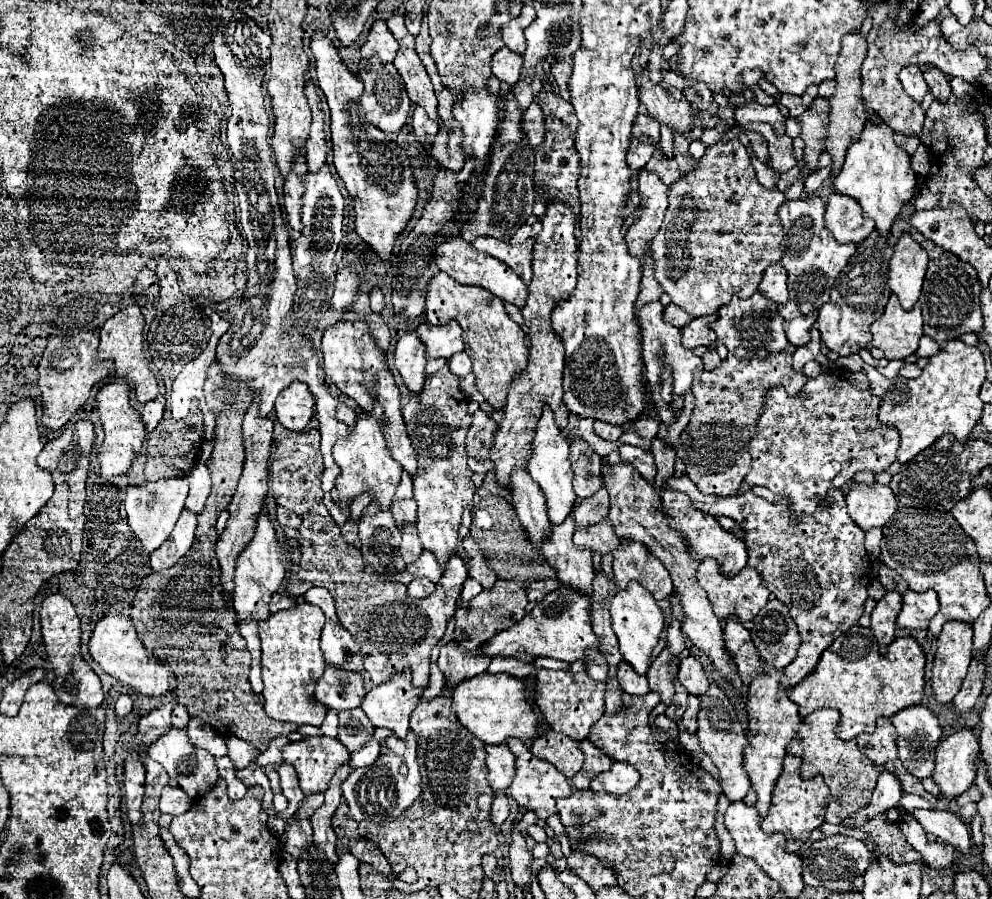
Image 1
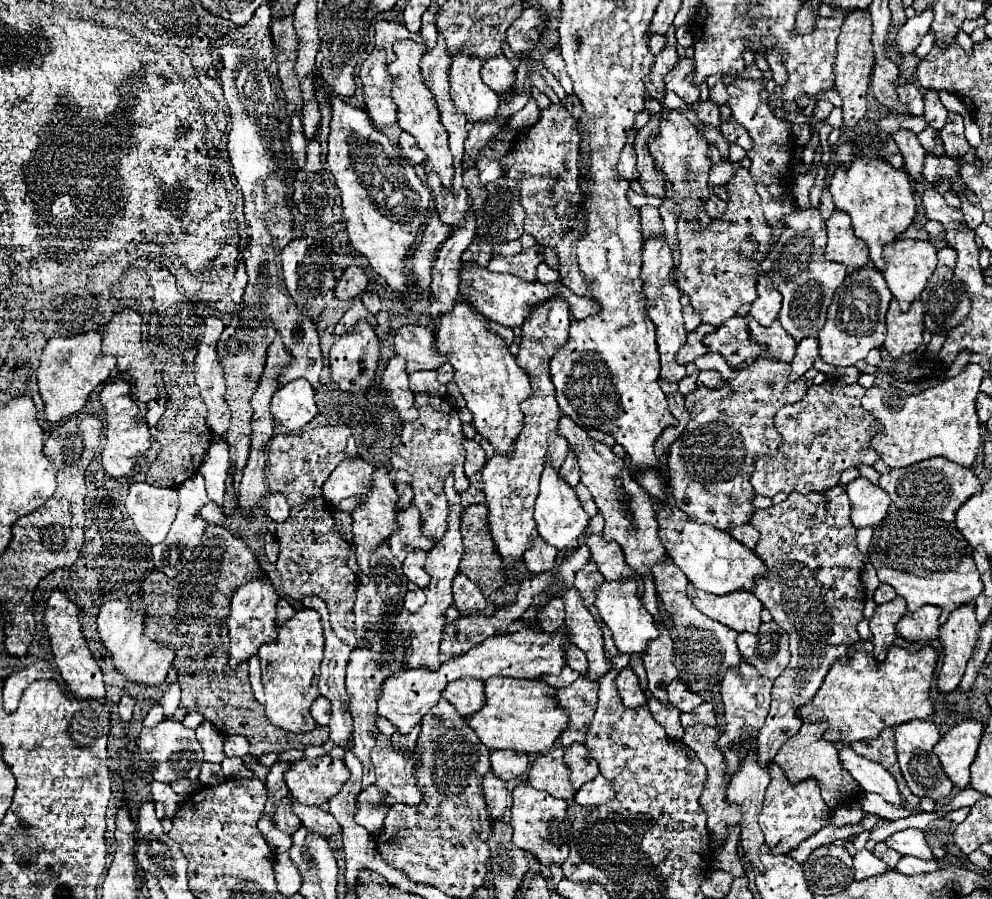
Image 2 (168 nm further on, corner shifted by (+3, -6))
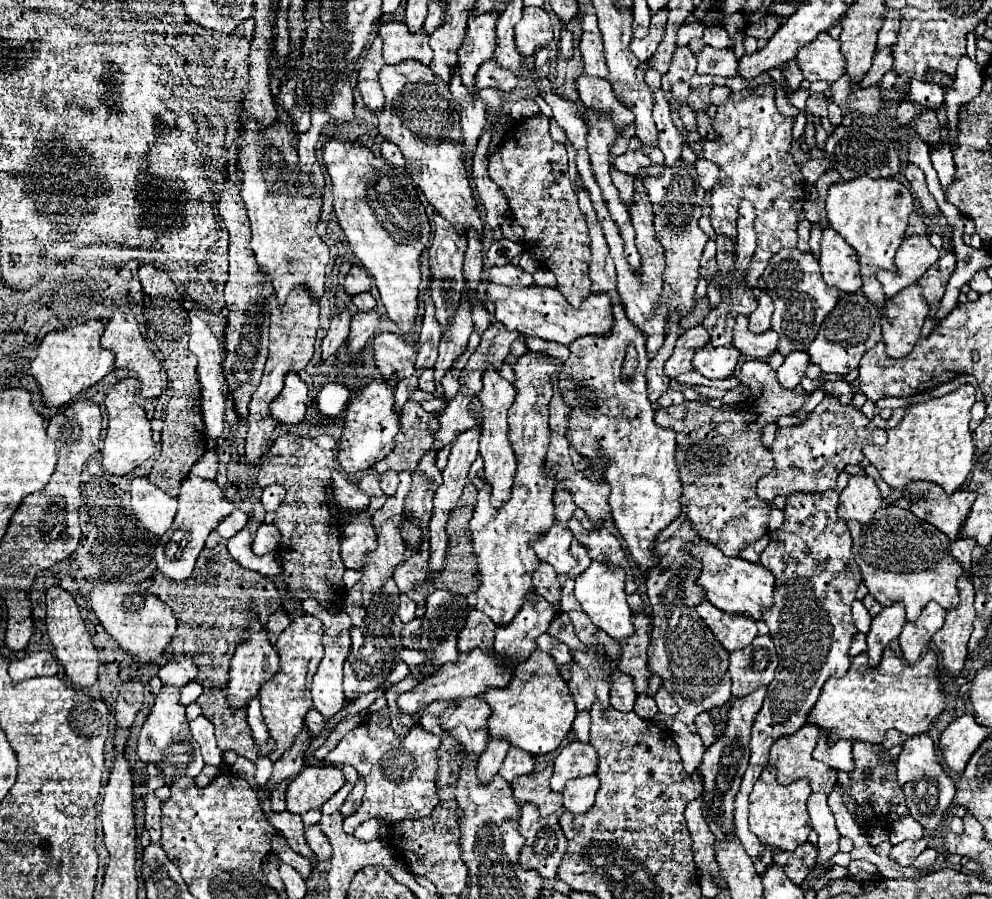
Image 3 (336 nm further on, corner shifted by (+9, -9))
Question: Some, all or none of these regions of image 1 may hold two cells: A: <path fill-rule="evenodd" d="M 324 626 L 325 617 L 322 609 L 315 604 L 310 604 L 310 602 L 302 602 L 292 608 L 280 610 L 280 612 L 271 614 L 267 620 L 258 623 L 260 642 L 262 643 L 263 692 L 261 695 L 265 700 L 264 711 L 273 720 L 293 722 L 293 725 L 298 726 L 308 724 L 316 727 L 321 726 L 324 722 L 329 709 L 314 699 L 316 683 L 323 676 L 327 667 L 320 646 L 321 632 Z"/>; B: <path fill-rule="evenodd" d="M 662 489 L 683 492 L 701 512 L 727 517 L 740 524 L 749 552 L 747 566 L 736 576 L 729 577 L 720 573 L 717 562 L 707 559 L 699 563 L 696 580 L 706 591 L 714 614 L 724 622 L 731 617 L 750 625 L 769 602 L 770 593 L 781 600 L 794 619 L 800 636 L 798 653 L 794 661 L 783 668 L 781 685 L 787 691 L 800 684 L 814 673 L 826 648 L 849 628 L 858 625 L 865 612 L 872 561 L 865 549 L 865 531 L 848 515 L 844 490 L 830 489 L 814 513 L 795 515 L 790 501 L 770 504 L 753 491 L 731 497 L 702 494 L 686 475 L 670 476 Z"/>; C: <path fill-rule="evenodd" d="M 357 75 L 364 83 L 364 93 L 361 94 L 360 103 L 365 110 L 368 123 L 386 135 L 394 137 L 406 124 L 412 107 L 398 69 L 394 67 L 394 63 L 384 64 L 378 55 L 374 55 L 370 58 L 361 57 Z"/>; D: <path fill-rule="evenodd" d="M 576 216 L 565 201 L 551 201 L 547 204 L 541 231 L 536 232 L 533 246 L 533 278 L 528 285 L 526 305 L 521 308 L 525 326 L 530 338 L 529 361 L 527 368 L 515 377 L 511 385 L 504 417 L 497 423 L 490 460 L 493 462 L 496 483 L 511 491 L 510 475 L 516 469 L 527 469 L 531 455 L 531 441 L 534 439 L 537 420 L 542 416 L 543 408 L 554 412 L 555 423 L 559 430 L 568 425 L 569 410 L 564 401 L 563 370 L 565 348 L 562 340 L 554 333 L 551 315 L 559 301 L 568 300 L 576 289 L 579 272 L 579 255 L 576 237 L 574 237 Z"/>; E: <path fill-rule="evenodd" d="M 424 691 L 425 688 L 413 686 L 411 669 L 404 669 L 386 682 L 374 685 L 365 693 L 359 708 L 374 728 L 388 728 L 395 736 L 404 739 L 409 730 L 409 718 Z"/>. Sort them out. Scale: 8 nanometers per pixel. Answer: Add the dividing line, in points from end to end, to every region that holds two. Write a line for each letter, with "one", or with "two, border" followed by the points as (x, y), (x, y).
A: one
B: two, border (747, 566), (749, 565), (758, 574), (761, 583), (770, 592)
C: one
D: one
E: one

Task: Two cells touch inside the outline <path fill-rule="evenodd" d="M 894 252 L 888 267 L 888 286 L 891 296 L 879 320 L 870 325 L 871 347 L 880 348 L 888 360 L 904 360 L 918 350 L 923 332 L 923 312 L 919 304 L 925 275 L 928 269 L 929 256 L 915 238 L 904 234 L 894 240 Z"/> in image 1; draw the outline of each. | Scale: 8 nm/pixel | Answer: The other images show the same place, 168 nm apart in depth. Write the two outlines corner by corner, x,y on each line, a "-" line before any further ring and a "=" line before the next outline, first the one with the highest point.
904,234
894,240
894,252
888,267
888,286
904,310
909,311
921,296
929,256
915,238
=
891,293
881,318
870,325
870,332
873,336
871,347
880,348
880,350
883,351
882,356
886,357
888,360
904,360
910,356
910,354
918,350
920,339
922,335
924,335
923,312
919,302
907,311
902,308
897,296

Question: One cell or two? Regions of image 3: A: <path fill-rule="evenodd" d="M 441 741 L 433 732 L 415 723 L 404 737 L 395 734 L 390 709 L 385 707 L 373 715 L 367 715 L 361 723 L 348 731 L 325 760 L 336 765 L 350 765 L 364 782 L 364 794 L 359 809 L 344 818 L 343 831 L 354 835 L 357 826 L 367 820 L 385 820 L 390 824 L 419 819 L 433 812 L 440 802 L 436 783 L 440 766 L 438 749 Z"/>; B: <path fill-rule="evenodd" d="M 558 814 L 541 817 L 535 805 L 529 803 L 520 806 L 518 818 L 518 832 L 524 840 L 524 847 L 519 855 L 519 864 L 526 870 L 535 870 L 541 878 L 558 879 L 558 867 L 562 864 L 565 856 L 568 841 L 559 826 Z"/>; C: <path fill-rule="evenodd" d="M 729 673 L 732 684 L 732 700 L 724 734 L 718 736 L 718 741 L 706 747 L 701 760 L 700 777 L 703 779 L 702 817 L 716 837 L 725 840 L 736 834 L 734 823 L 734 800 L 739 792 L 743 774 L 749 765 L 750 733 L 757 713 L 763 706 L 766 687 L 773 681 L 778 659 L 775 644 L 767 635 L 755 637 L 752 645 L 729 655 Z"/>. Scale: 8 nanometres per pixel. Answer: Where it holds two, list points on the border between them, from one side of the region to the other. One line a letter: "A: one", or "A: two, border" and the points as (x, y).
A: one
B: one
C: two, border (765, 688), (757, 687), (747, 695), (732, 698)

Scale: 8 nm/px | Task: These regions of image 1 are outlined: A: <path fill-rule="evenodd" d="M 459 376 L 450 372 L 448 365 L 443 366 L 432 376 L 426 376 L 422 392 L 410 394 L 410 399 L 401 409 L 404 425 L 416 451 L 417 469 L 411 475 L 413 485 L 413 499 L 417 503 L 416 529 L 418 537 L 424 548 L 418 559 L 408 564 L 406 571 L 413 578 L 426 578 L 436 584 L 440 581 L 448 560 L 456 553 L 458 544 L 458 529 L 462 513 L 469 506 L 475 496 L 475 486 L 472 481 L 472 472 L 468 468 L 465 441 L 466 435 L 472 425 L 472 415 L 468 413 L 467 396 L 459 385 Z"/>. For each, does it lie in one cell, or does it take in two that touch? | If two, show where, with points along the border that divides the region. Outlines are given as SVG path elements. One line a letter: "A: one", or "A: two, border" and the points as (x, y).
A: two, border (424, 549), (427, 549), (435, 557), (443, 570)

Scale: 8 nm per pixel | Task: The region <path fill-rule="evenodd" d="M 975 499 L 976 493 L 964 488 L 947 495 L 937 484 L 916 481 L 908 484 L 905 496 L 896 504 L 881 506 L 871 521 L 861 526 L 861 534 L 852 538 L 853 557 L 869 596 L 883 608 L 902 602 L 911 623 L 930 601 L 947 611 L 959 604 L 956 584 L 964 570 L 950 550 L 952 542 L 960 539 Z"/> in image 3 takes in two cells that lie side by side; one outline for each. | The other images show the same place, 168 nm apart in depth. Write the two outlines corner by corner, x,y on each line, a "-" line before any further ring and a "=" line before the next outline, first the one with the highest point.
916,481
908,484
906,494
897,500
898,507
909,509
919,519
937,527
952,542
960,539
961,530
964,529
965,520
968,520
969,512
975,502
976,493
969,490
958,489
957,492
947,495
942,487
929,481
=
884,504
861,530
861,534
852,538
853,557
869,596
877,604
885,608
902,602
907,622
913,623
930,601
947,611
960,603
956,584
964,570
951,555
952,541
937,527
919,519
909,509

